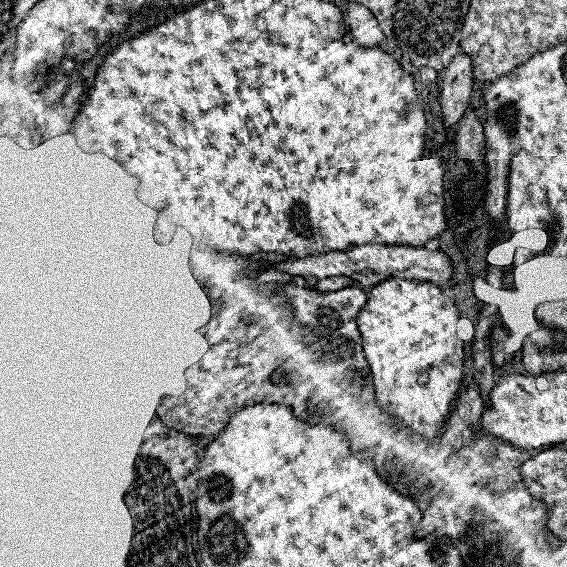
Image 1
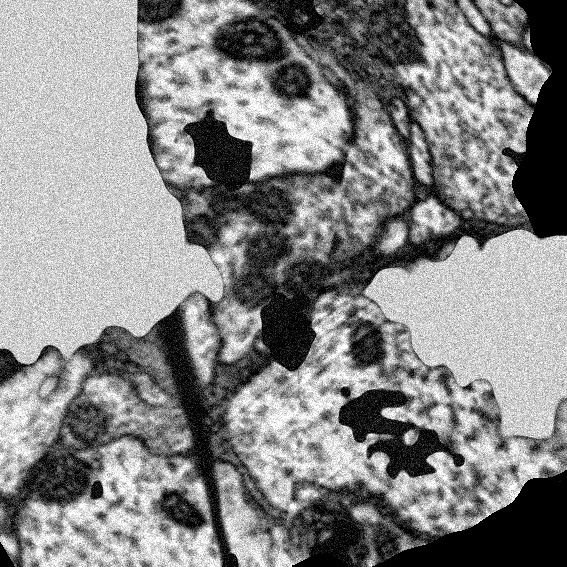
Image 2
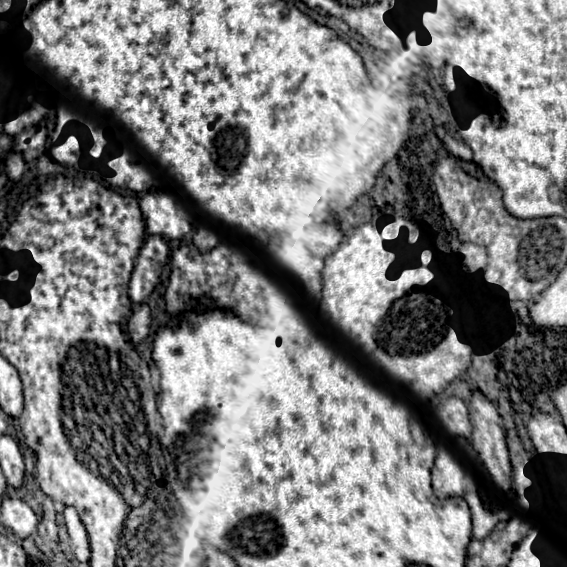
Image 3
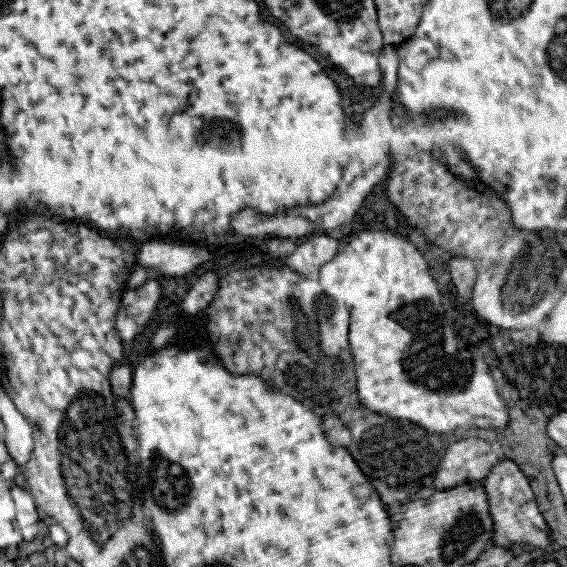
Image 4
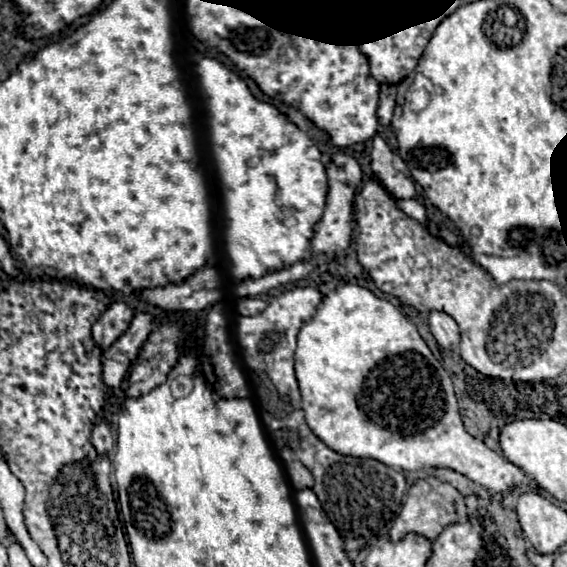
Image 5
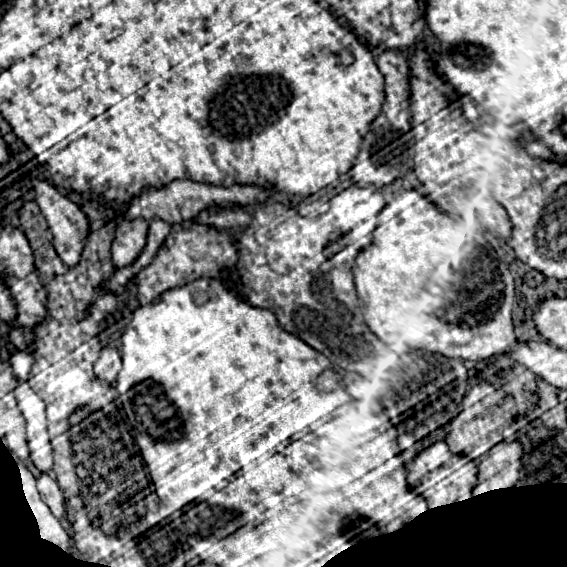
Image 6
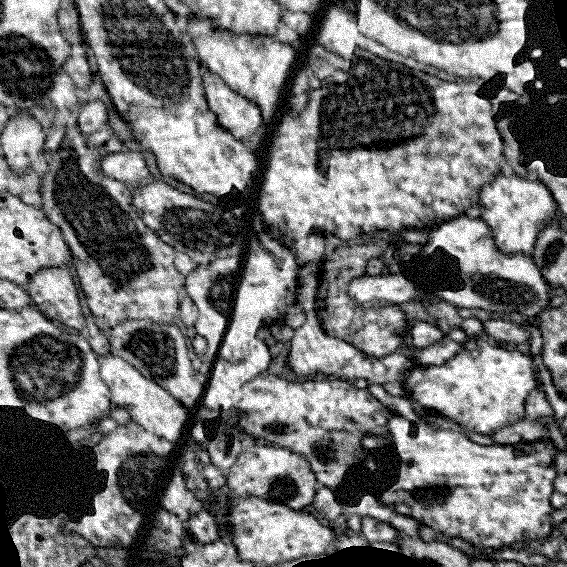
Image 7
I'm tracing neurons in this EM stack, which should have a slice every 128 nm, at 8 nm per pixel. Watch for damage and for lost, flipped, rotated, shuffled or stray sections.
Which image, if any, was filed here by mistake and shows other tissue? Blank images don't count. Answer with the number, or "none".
7

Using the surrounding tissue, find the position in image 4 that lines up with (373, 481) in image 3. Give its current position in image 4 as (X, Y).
(327, 545)

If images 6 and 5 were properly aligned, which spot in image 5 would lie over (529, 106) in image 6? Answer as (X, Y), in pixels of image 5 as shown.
(478, 216)

